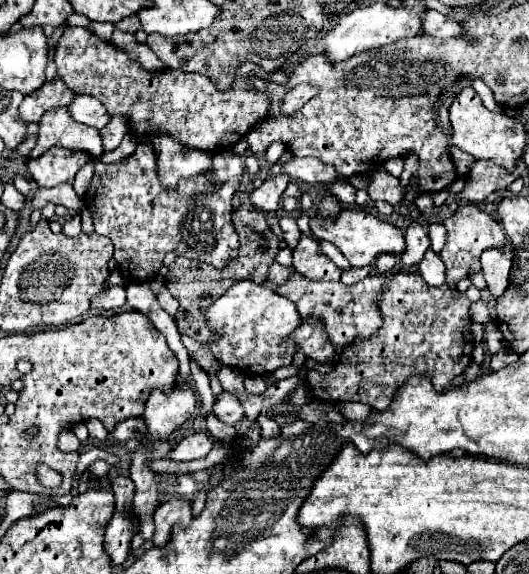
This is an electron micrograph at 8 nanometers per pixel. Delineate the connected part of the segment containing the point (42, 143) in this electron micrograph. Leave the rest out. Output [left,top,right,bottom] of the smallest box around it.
[30,107,104,159]

